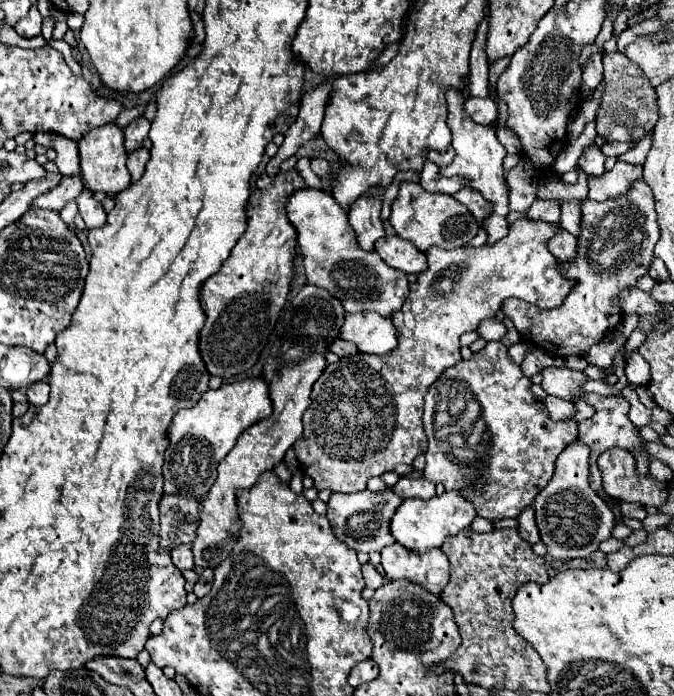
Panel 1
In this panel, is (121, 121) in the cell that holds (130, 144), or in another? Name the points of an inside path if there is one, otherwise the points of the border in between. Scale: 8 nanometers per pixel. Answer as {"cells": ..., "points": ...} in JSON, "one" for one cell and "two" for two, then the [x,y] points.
{"cells":"two","points":[[124,130],[129,124],[131,124],[131,122],[133,122],[133,120],[135,120],[135,118],[139,118],[139,116],[144,116]]}

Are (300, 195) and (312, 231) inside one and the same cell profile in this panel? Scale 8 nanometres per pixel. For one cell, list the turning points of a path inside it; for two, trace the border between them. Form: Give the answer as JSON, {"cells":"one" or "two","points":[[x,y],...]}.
{"cells":"one","points":[[320,221]]}

